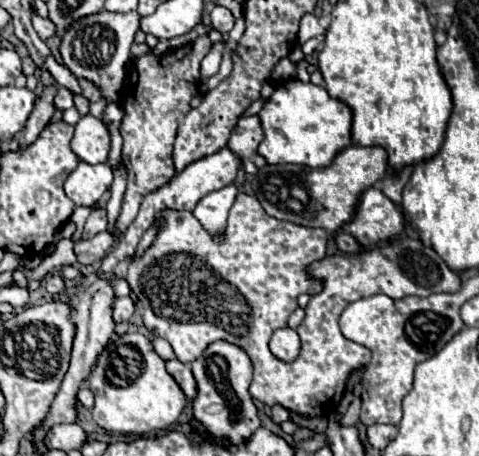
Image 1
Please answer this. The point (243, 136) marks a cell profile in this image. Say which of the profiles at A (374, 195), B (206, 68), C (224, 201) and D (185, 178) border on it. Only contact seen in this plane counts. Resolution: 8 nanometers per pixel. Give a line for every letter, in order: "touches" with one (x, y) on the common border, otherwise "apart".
A: apart
B: apart
C: apart
D: touches (234, 153)

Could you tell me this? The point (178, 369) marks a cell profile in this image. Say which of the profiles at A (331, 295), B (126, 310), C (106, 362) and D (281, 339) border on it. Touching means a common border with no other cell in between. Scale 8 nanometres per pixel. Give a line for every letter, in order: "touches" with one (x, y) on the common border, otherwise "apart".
A: touches (183, 362)
B: apart
C: touches (176, 382)
D: apart

